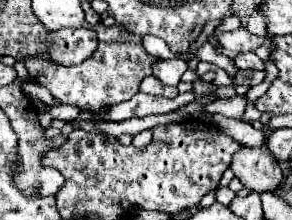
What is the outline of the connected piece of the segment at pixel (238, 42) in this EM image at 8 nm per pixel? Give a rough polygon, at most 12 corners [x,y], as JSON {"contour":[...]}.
{"contour":[[246,28],[218,34],[216,52],[228,58],[258,46],[274,48],[270,38]]}

